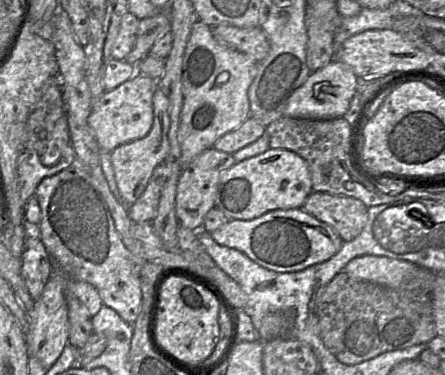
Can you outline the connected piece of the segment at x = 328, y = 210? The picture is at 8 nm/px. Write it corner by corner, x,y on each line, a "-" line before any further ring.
312,192
302,208
330,226
343,241
356,238
368,220
368,207
359,199
326,192

